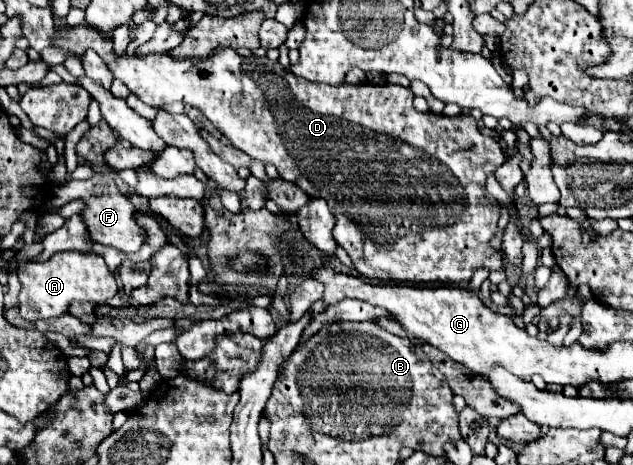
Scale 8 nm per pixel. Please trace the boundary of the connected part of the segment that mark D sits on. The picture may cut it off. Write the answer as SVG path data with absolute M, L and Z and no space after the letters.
M85 24L77 26L77 28L63 28L59 32L55 32L55 46L61 46L65 50L71 50L75 54L83 54L83 50L93 48L103 60L105 64L111 68L113 76L117 76L133 94L137 94L137 98L141 98L141 102L153 106L153 108L161 108L167 102L183 102L189 104L193 108L197 108L201 114L205 114L211 124L225 136L231 140L231 144L239 150L243 150L245 154L249 154L253 160L259 160L261 164L275 164L279 170L279 176L287 182L293 182L295 186L299 186L309 198L323 198L329 204L329 210L333 212L333 216L337 218L335 224L335 232L333 238L337 240L337 244L351 256L355 270L367 278L379 278L379 280L397 280L397 282L439 282L439 284L459 284L459 282L469 282L473 272L479 268L487 268L489 272L493 270L505 270L505 262L503 262L503 252L491 246L491 240L497 234L497 222L501 216L501 206L495 202L489 202L485 196L485 180L487 174L495 172L503 162L505 162L505 154L501 150L501 146L491 138L491 136L483 136L477 128L477 120L471 114L461 114L455 118L449 116L437 116L433 112L417 112L413 108L413 92L405 86L399 84L371 84L371 82L361 82L361 84L339 84L339 86L327 86L327 84L313 84L307 82L291 72L287 72L279 62L265 58L257 58L257 56L239 56L235 50L219 50L215 54L211 54L205 60L199 62L175 62L173 58L169 58L167 54L149 54L145 58L133 56L129 58L127 54L117 58L113 54L113 44L111 38L99 38L99 34L95 34L95 30L87 30Z

